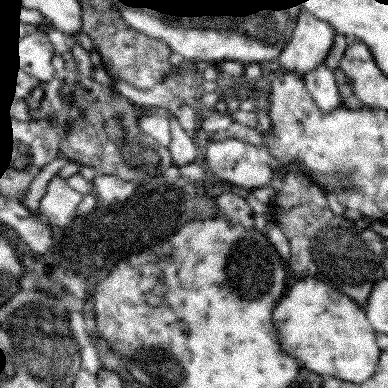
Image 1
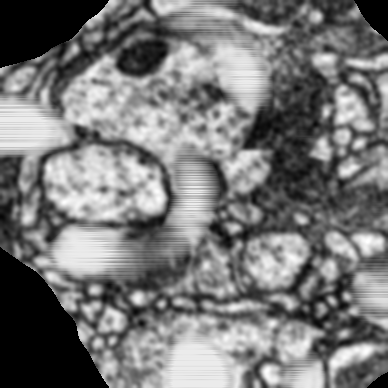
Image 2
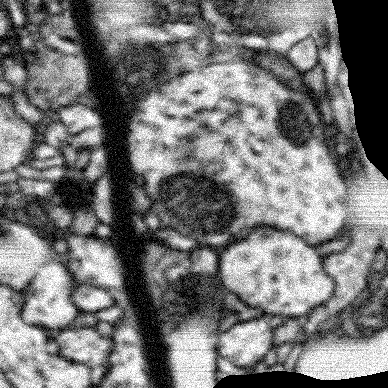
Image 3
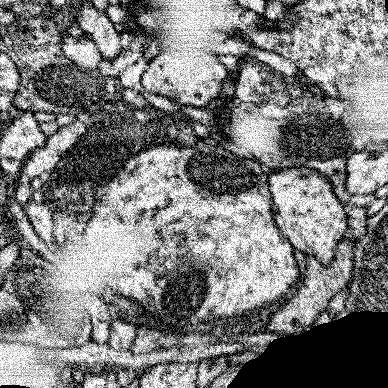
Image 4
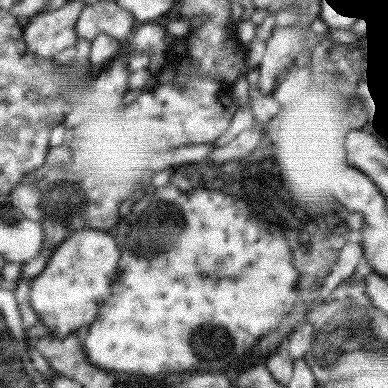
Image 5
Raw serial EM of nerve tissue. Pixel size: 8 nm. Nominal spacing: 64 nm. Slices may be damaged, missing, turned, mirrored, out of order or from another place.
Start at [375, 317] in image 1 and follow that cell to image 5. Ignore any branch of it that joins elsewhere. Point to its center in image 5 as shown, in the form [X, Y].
[15, 238]

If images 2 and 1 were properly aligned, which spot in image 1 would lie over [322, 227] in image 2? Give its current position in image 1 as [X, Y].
[177, 161]

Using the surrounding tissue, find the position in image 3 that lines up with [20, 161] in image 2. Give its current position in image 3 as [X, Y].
[349, 308]

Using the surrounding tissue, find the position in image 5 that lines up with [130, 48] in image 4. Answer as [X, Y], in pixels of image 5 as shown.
[242, 94]

